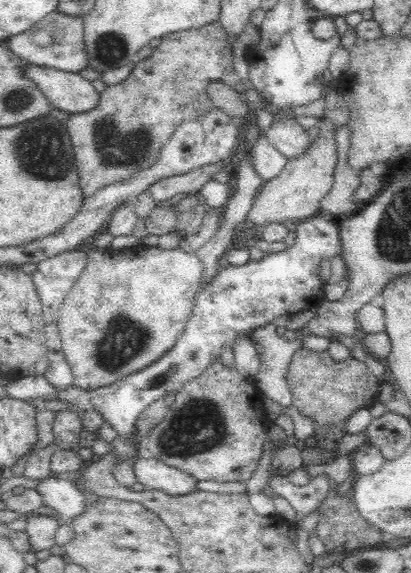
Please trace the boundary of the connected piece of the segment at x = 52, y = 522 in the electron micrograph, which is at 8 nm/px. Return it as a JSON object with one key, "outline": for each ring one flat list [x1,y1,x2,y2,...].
{"outline":[[27,515,26,519,25,532,28,534,32,551,50,549,55,544,54,536,58,527,62,524,60,515]]}

